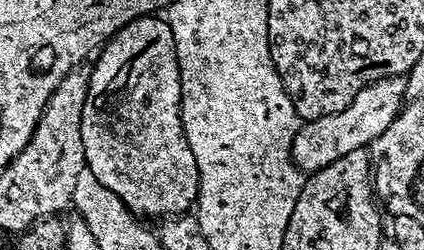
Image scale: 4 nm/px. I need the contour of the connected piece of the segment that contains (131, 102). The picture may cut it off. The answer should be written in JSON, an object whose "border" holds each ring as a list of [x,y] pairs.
{"border":[[[151,16],[136,22],[114,46],[111,58],[109,54],[97,75],[91,105],[87,107],[87,157],[101,180],[117,192],[131,221],[140,230],[153,232],[157,226],[190,219],[187,217],[191,213],[192,217],[203,204],[205,176],[201,158],[197,156],[183,115],[183,72],[177,61],[179,37],[170,21],[158,22]]]}

